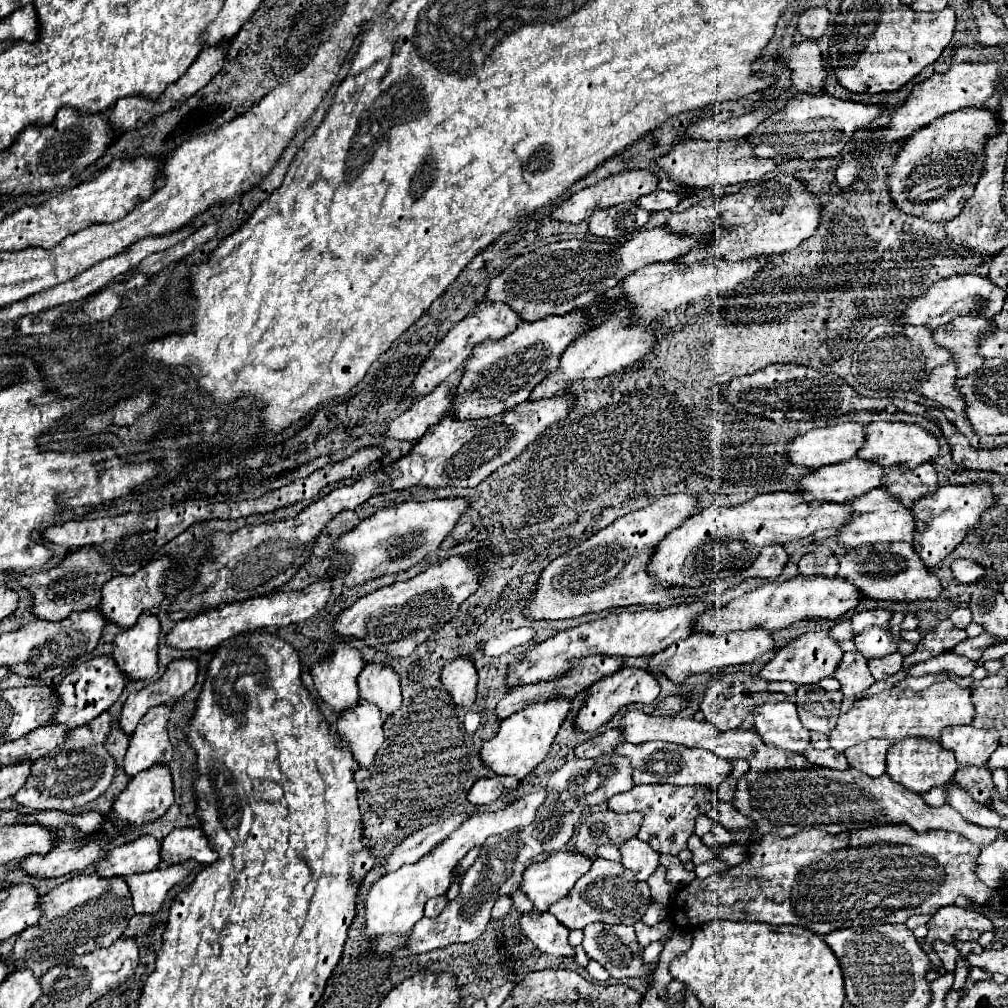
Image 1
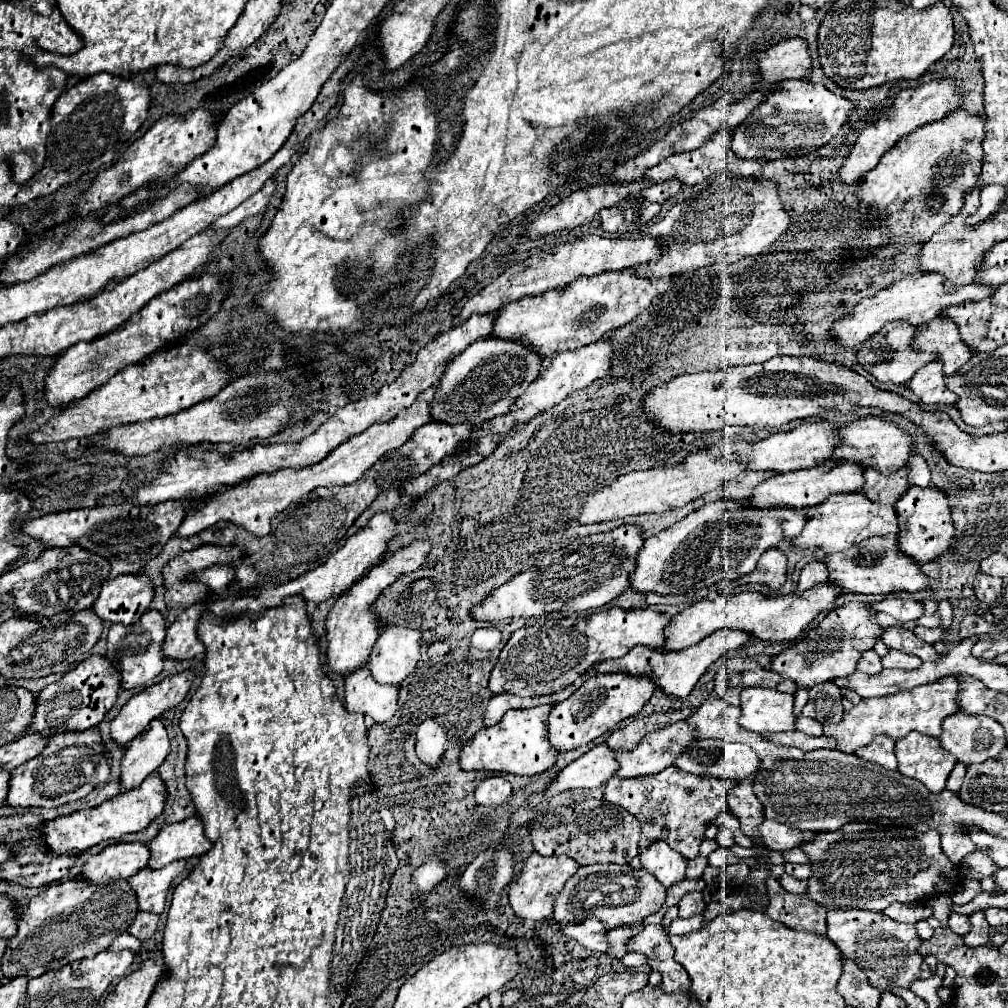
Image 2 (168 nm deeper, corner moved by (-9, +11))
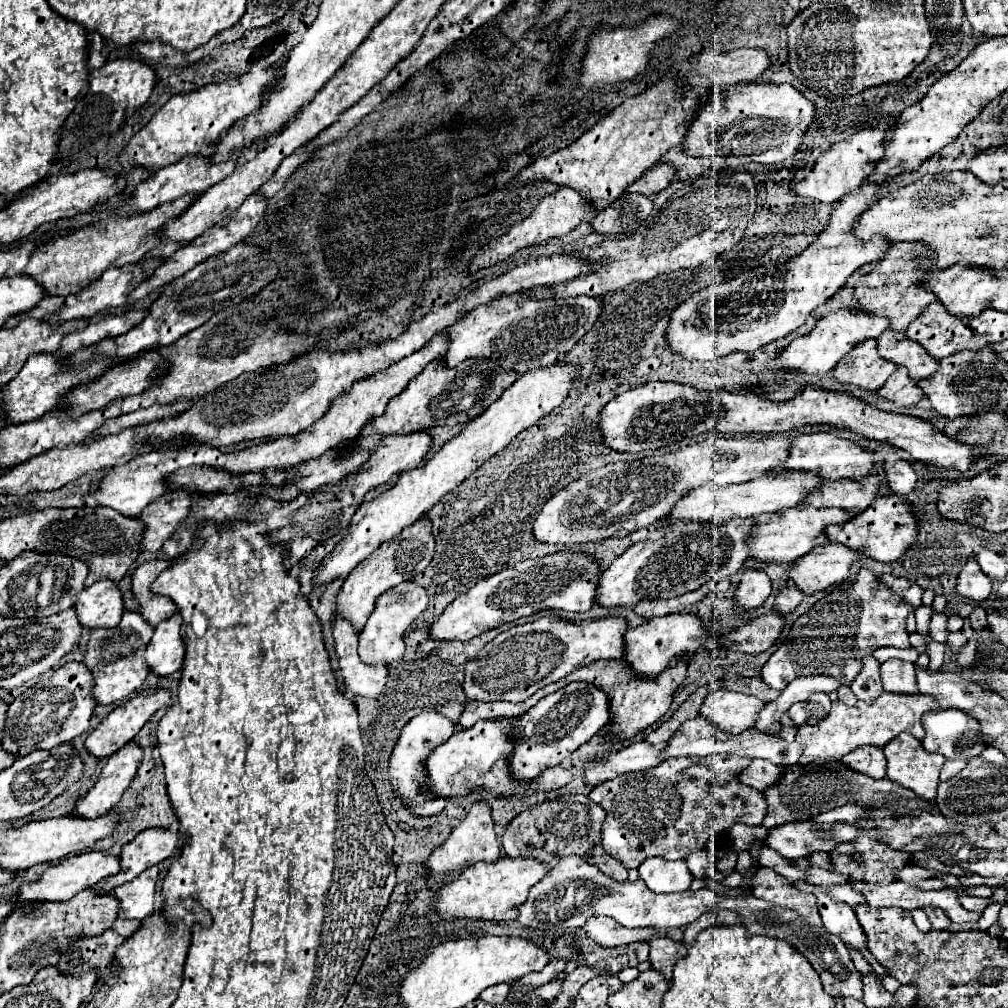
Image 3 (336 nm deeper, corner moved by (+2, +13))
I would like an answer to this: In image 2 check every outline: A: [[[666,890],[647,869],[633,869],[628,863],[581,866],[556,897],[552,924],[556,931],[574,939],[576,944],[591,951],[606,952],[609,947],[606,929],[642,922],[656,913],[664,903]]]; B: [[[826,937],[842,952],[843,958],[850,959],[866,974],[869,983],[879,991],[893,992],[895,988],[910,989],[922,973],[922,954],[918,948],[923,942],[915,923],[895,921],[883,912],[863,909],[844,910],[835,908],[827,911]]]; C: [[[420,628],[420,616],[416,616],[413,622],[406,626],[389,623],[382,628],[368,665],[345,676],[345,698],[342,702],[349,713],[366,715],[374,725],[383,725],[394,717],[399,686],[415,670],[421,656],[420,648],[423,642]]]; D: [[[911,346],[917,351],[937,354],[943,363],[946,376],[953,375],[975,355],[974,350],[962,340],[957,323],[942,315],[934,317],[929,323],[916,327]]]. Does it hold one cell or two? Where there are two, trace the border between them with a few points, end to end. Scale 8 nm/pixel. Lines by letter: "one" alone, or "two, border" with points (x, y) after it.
A: two, border (552, 922), (580, 922), (584, 918), (591, 916), (599, 919), (606, 928)
B: one
C: two, border (367, 666), (371, 676), (377, 682), (398, 686)
D: one

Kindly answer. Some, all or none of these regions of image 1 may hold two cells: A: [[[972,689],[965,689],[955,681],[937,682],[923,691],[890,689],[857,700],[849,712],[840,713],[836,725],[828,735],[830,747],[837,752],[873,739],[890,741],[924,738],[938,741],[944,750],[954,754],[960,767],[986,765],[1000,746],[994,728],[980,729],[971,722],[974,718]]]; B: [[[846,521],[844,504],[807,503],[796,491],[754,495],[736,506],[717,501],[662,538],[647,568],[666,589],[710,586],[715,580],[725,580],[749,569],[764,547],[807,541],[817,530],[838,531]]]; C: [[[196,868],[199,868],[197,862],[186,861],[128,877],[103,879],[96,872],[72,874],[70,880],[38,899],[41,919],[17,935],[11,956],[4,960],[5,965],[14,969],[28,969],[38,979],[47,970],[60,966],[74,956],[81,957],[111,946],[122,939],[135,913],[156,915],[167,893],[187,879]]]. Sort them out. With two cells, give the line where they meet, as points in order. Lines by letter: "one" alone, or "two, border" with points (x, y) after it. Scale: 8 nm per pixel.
A: two, border (970, 725), (948, 725), (940, 732), (938, 740)
B: one
C: two, border (124, 877), (123, 879), (130, 894), (132, 908), (136, 912)

